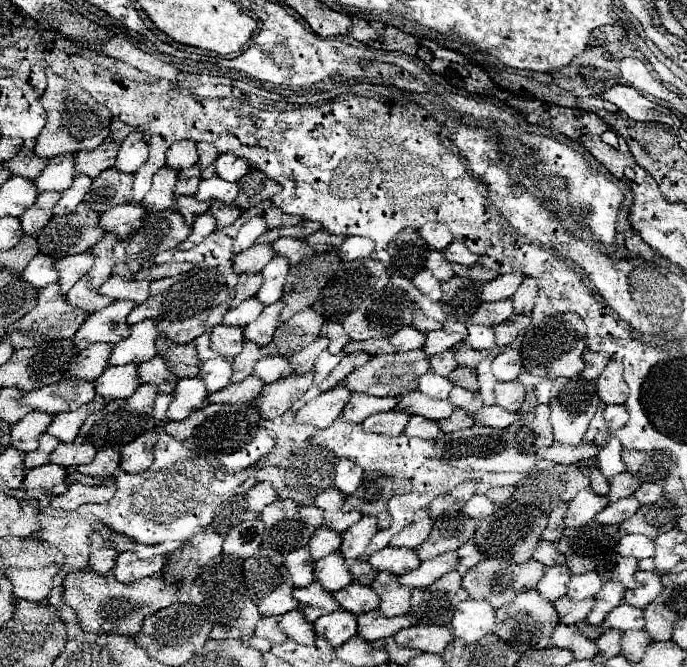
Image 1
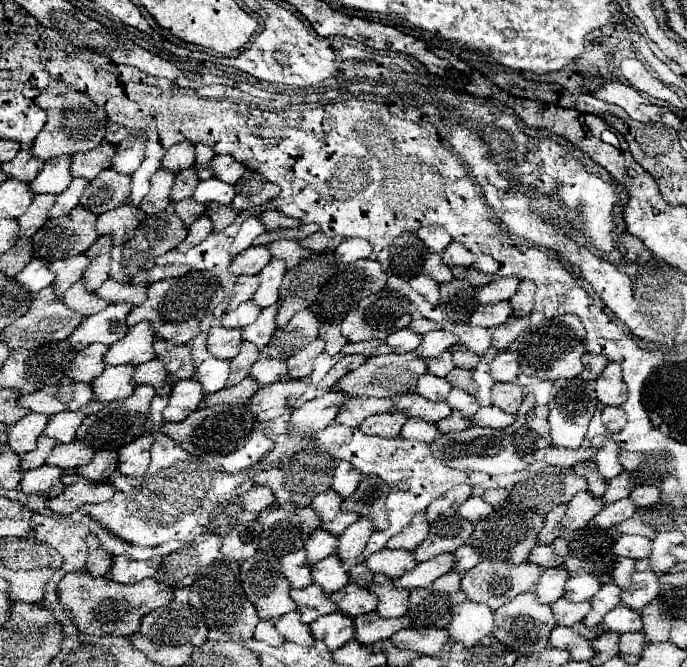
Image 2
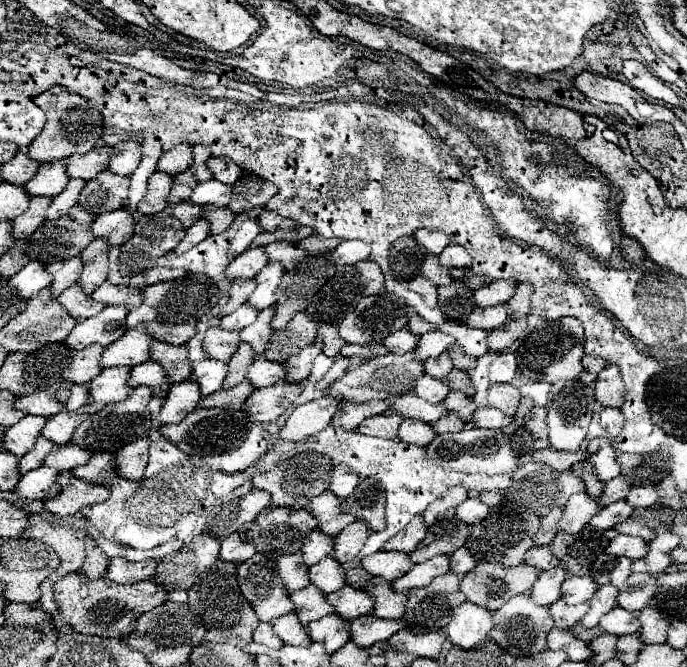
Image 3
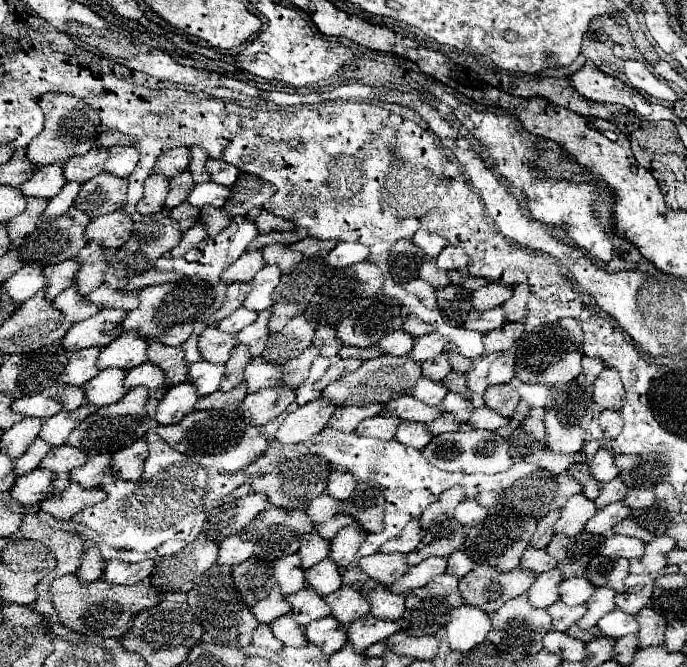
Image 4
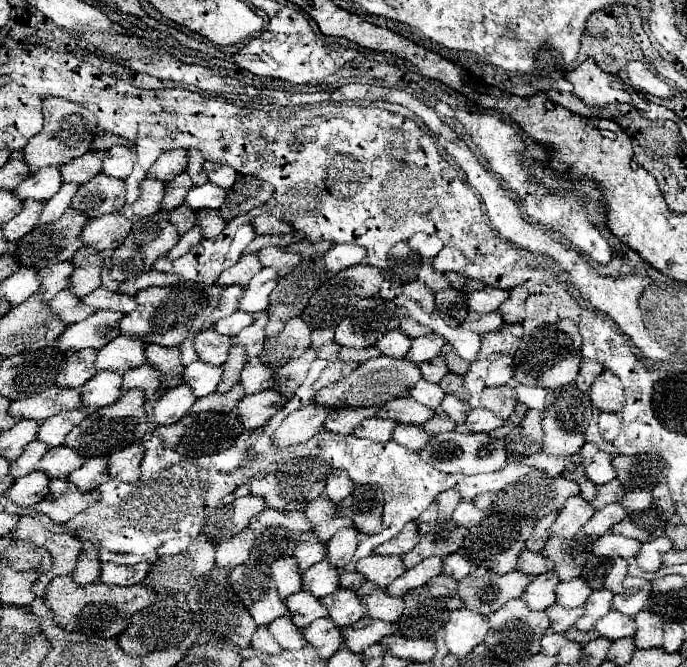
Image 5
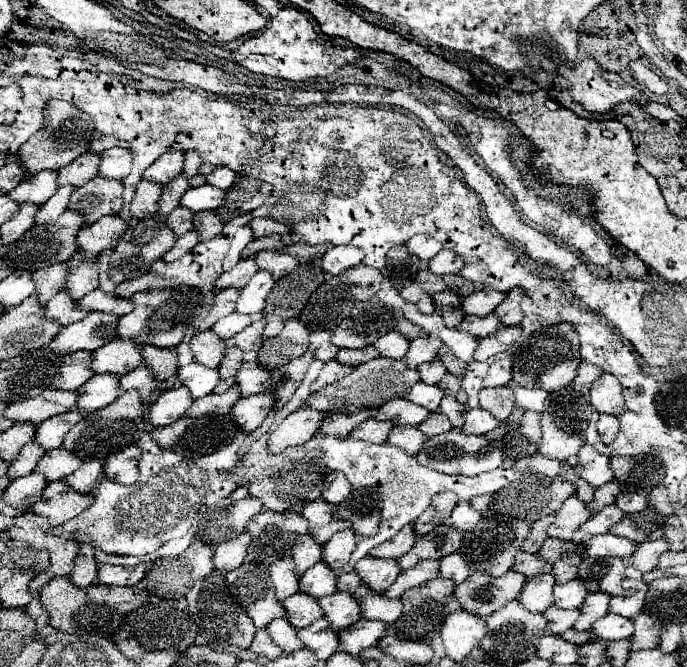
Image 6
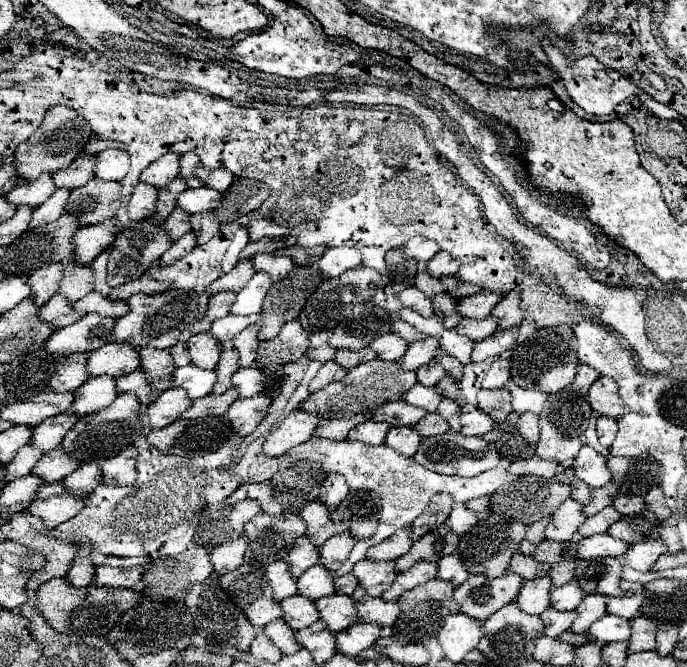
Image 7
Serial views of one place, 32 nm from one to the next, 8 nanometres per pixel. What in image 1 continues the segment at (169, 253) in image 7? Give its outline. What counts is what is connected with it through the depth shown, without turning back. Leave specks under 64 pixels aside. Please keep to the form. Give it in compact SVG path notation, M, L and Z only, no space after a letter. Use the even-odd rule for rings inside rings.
M208 212L202 214L202 216L198 216L194 220L194 224L192 224L192 234L178 246L178 250L190 250L192 246L200 244L214 230L216 230L216 220Z

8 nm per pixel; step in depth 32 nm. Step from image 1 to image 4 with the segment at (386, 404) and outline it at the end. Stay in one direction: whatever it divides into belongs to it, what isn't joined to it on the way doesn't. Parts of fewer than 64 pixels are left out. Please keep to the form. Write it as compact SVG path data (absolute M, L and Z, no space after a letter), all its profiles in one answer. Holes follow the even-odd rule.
M368 404L368 406L336 406L336 412L328 420L328 428L342 430L342 432L354 432L356 426L370 416L378 416L384 410L384 404Z

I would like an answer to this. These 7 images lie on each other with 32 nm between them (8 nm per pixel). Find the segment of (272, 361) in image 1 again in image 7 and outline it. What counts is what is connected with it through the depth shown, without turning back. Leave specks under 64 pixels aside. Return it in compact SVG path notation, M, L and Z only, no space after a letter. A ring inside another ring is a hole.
M240 368L232 376L232 386L238 390L238 398L252 398L264 390L266 376L256 368Z

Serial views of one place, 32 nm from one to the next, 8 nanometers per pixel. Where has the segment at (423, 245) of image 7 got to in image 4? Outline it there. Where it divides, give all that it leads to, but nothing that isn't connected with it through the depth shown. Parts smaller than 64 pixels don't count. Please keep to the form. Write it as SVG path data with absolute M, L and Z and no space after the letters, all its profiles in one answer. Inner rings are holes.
M420 230L412 236L412 244L418 246L428 258L436 258L440 254L440 250L446 246L446 240L438 234L430 234L430 232Z

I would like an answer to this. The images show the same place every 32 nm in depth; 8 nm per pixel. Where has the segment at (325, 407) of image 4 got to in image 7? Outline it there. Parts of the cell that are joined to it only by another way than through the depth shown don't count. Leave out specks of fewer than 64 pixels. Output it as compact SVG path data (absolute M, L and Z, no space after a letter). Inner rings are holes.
M292 412L286 420L280 422L280 426L270 432L266 436L266 442L262 444L262 452L270 458L278 458L284 456L284 452L288 452L290 448L306 442L314 428L318 424L318 416L316 414L308 414L308 412Z

